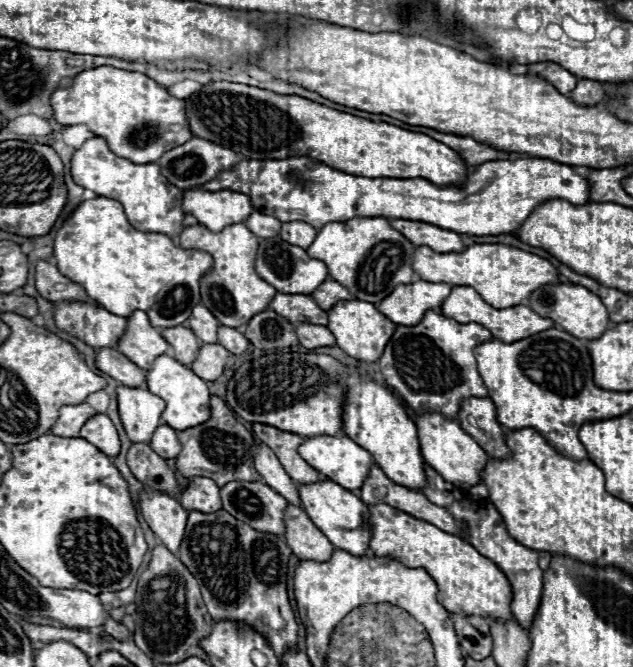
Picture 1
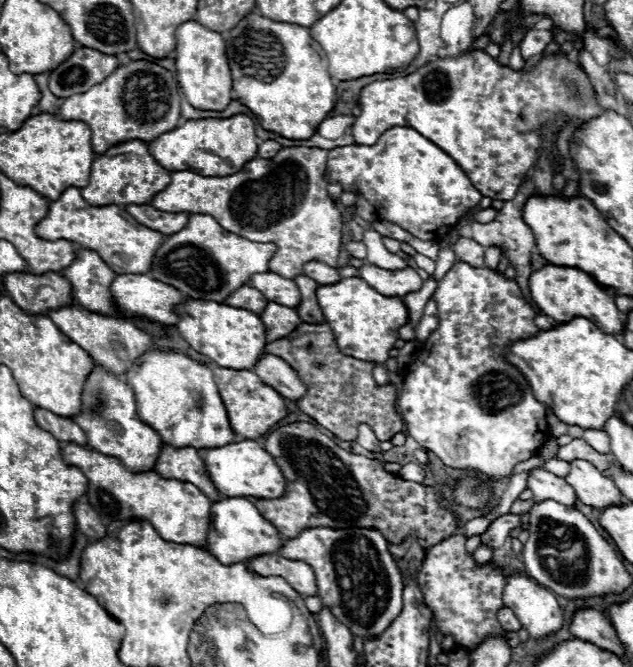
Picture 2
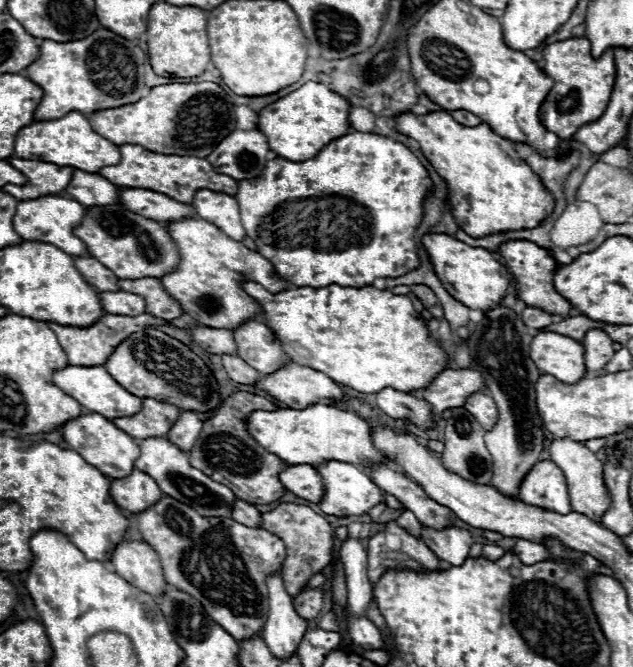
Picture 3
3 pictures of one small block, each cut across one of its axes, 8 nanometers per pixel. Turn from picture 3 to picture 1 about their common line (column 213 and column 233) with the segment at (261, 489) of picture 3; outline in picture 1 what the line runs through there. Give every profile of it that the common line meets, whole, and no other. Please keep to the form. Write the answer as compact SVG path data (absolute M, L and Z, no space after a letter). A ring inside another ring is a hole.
M210 396L210 418L200 426L180 430L180 454L176 456L176 470L186 476L204 476L212 478L218 486L224 486L232 480L260 480L254 468L254 454L256 454L256 440L250 430L246 430L234 416L234 412L226 406L226 402L218 396Z

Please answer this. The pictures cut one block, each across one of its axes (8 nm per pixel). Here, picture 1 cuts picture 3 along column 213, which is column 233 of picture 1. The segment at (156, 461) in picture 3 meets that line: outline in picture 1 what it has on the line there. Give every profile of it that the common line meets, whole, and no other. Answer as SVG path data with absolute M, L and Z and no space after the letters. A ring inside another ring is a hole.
M232 480L220 488L222 508L236 520L250 524L254 530L284 534L282 512L288 502L268 484Z

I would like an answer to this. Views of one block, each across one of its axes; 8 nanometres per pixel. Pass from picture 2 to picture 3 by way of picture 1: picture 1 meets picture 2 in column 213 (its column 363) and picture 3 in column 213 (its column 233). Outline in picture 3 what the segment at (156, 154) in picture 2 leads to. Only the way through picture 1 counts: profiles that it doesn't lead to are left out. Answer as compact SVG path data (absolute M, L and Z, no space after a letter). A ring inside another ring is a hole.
M214 82L160 84L134 104L92 112L88 122L94 132L116 146L140 144L158 154L196 154L198 158L206 158L236 128L234 104Z

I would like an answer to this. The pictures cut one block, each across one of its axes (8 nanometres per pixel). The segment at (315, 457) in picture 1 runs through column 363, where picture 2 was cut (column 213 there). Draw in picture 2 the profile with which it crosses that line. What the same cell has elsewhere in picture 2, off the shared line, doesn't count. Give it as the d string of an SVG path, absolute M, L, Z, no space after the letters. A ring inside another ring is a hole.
M242 440L232 442L220 448L204 448L200 450L200 456L204 460L206 472L216 486L216 490L222 496L256 496L256 498L278 498L284 494L286 480L276 466L274 458L254 440Z

